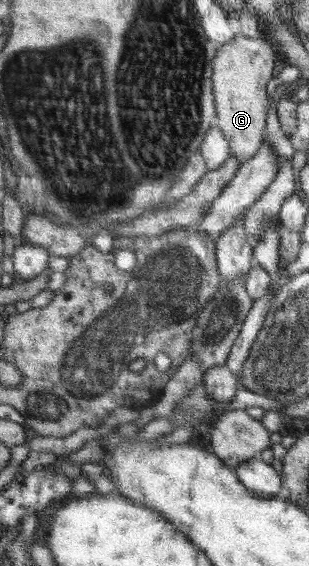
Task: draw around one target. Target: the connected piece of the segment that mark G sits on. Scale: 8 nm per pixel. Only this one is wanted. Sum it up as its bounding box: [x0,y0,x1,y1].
[213,31,275,163]

